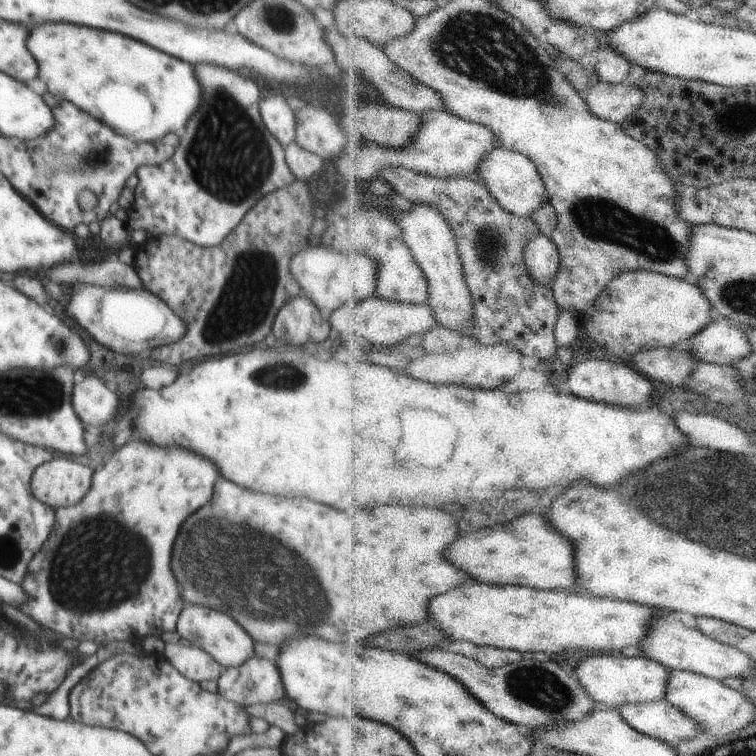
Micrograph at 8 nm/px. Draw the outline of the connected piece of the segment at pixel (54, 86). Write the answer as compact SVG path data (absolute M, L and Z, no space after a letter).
M50 22L30 27L26 48L39 62L38 78L56 99L78 106L128 140L146 143L184 128L202 102L194 66L128 36Z

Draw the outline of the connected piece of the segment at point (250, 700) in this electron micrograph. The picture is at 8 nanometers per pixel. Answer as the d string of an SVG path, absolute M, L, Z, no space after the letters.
M253 656L240 666L230 667L217 680L218 693L243 707L285 701L284 684L274 661Z

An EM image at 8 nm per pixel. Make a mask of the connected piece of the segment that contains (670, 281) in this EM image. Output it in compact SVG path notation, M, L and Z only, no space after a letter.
M626 272L616 276L592 308L579 314L583 337L606 348L609 357L627 361L640 351L676 347L698 336L714 323L712 300L689 279L650 272Z

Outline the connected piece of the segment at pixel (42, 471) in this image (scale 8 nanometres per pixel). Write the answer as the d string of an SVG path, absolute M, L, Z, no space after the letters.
M56 455L34 470L31 478L31 489L36 500L56 510L57 508L73 507L78 504L90 490L94 467L86 460L71 456Z

